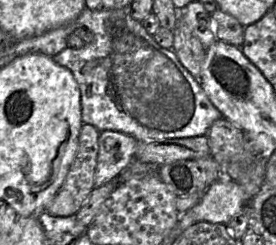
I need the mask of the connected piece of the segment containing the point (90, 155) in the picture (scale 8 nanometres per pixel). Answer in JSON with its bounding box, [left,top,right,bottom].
[42,124,100,217]

